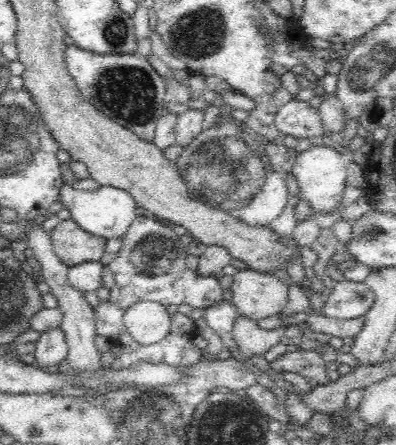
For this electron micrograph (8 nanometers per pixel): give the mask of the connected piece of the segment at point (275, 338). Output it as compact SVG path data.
M238 315L233 324L232 337L238 347L249 359L254 355L264 355L271 347L285 342L286 327L274 331L263 331L258 323L244 315Z

